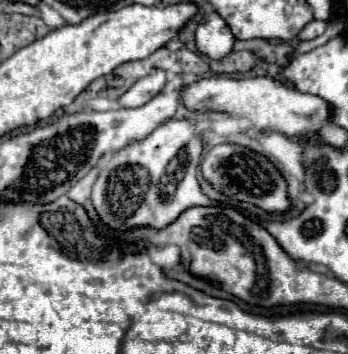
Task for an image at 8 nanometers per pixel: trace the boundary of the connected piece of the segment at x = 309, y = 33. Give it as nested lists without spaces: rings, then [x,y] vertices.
[[[312,20],[300,34],[298,34],[298,40],[312,40],[312,38],[316,38],[316,36],[320,36],[324,30],[326,30],[326,22],[322,22],[322,20]]]

